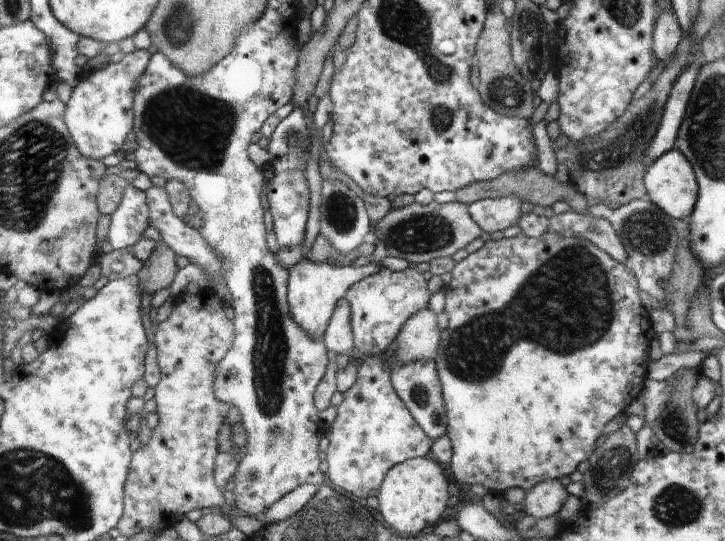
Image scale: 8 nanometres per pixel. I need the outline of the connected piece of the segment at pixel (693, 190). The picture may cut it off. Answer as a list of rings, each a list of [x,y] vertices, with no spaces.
[[[674,148],[666,152],[664,156],[660,156],[654,164],[651,164],[645,172],[644,182],[647,198],[675,221],[688,219],[692,214],[698,198],[699,186],[690,162],[684,158],[680,149]]]

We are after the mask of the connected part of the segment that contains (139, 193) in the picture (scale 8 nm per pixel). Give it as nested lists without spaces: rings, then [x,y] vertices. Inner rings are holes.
[[[130,185],[125,190],[120,208],[111,216],[108,240],[114,250],[135,248],[152,224],[147,191]]]

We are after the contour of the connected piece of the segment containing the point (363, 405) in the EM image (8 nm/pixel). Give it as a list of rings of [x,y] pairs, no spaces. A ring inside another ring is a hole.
[[[389,355],[368,356],[358,366],[356,382],[344,392],[331,426],[326,450],[328,484],[364,501],[368,496],[378,496],[378,490],[392,466],[408,459],[426,457],[432,444],[392,385]]]

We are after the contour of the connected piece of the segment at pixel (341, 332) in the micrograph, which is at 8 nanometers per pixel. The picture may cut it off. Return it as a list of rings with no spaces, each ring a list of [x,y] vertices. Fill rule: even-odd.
[[[345,298],[338,300],[334,314],[330,318],[330,324],[326,326],[326,332],[323,334],[323,340],[329,345],[330,352],[353,359],[352,350],[355,346],[350,318],[352,318],[352,312],[348,300]]]

